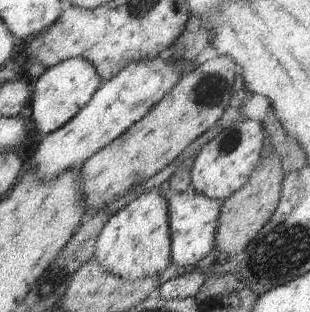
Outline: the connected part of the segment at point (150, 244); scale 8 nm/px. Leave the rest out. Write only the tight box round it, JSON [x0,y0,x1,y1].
[94,189,172,280]

